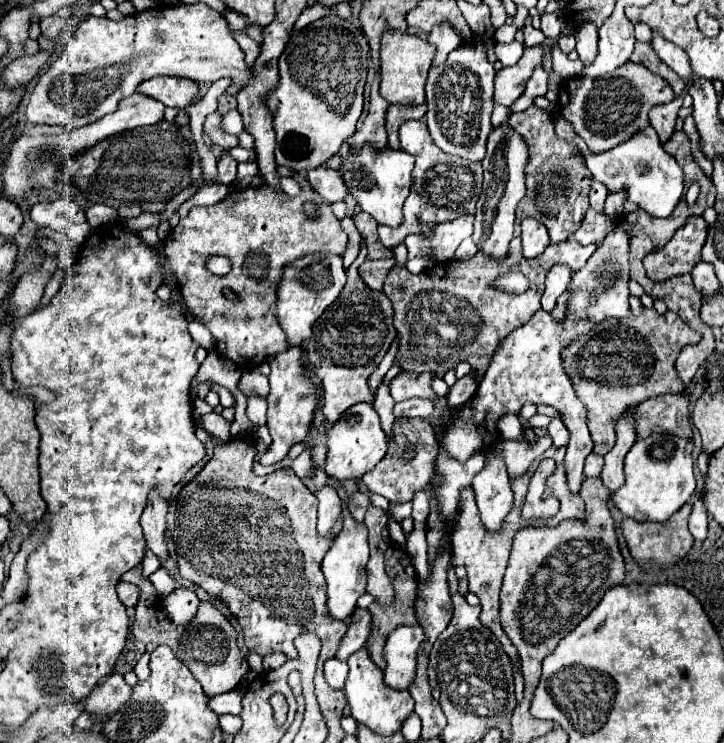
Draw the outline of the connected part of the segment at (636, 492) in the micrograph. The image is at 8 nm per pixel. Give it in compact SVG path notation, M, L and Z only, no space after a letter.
M651 434L645 440L637 440L625 458L625 484L611 494L613 506L637 522L667 522L695 492L691 452L693 442L671 434Z

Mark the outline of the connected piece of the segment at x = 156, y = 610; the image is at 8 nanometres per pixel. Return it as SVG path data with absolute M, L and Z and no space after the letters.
M141 566L125 572L121 580L129 582L129 584L135 584L139 588L139 602L135 606L135 622L133 622L133 636L139 642L145 644L143 656L133 666L133 672L137 674L139 680L147 680L149 678L149 656L151 656L151 652L159 644L167 644L175 652L175 656L201 682L201 686L203 686L207 696L217 696L217 694L229 692L241 682L241 678L249 670L247 658L237 646L237 634L235 634L233 626L227 622L227 618L211 602L201 602L199 604L199 612L197 612L193 622L189 622L185 626L175 626L165 616L165 612L159 608L159 604L157 604L159 596L155 592L153 584L147 578L141 576Z

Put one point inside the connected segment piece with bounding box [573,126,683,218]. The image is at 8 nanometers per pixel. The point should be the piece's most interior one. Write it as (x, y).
(640, 167)

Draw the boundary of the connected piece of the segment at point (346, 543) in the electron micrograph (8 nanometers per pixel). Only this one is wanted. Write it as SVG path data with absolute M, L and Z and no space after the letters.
M347 500L343 502L343 530L341 534L333 540L329 552L323 558L321 570L327 582L327 608L329 608L329 616L333 620L347 620L353 610L355 610L355 602L361 594L365 594L365 584L367 584L367 576L365 576L365 566L369 560L369 544L367 544L367 530L365 524L357 524L347 510Z

